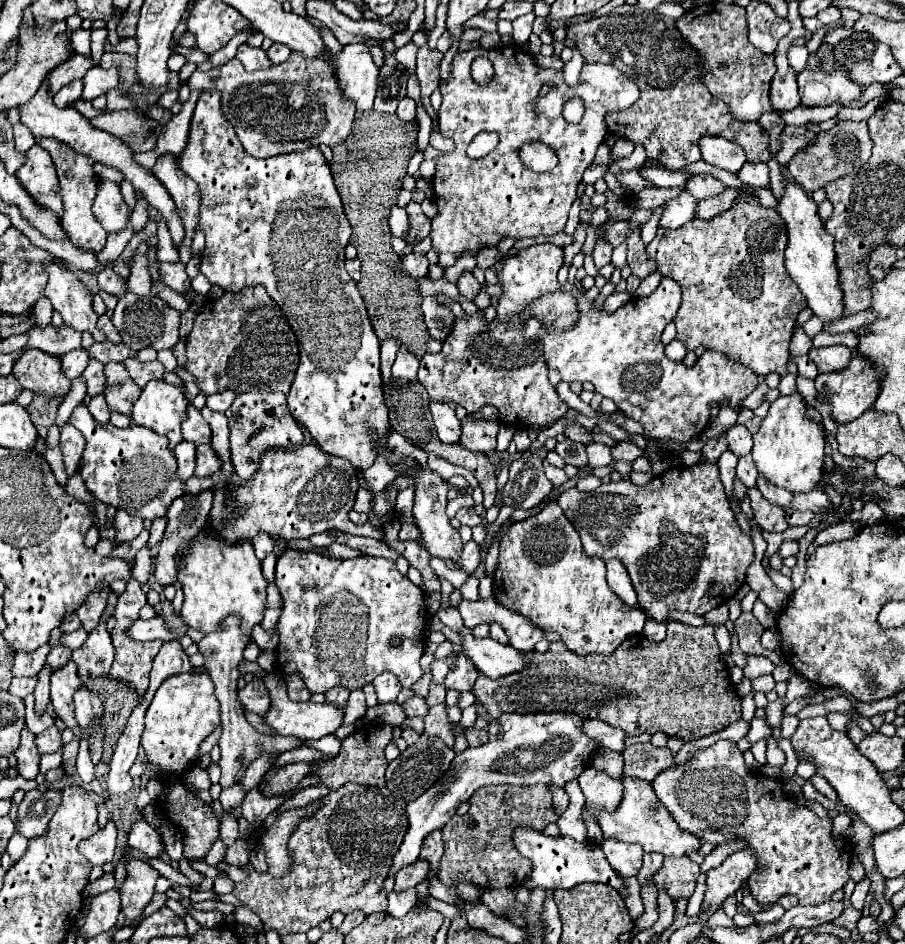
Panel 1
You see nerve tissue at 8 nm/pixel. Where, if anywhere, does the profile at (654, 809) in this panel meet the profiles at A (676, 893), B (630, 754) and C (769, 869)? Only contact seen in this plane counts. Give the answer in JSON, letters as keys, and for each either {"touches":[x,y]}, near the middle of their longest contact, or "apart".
{"A":{"touches":[678,856]},"B":{"touches":[638,778]},"C":{"touches":[672,815]}}

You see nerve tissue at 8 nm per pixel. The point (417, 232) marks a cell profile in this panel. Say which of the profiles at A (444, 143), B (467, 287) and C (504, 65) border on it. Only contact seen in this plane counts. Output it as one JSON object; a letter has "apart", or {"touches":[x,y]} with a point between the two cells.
{"A":"apart","B":"apart","C":{"touches":[430,227]}}

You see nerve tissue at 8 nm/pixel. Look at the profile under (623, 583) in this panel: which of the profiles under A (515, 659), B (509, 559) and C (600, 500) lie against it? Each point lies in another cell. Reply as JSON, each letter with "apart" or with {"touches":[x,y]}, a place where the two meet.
{"A":"apart","B":{"touches":[615,593]},"C":{"touches":[629,578]}}

